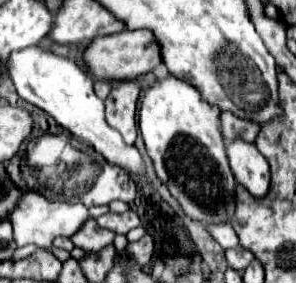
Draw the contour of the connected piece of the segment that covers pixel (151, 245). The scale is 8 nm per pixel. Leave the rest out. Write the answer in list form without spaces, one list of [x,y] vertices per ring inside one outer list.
[[[145,234],[141,240],[137,240],[137,242],[129,242],[129,252],[135,256],[135,260],[141,264],[141,266],[145,266],[145,264],[149,264],[151,262],[151,258],[153,258],[153,254],[155,254],[155,242],[153,242],[153,238],[149,236],[149,234]]]

